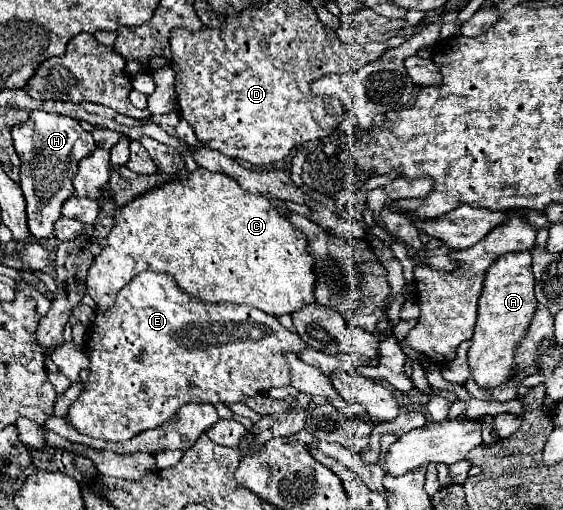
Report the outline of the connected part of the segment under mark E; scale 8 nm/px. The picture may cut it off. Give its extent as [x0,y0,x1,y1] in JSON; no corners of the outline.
[66,271,308,441]

